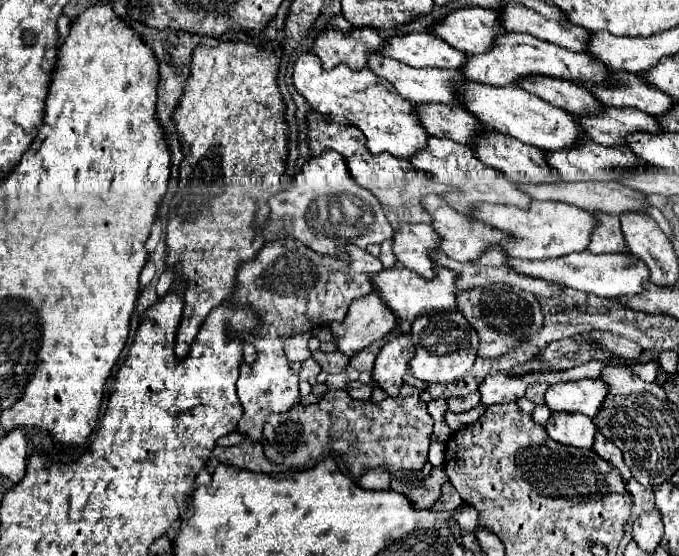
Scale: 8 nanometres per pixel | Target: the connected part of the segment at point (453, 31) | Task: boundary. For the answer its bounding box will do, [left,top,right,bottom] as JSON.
[429,6,503,54]

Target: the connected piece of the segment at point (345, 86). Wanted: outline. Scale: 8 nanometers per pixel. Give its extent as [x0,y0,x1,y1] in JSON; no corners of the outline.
[293,52,427,158]

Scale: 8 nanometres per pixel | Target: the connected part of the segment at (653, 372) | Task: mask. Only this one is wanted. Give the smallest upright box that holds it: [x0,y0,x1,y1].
[630,362,657,382]

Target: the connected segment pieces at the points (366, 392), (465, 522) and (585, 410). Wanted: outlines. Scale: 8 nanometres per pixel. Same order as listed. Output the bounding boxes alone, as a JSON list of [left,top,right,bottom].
[[345,382,373,400],[453,504,477,533],[545,380,607,418]]

